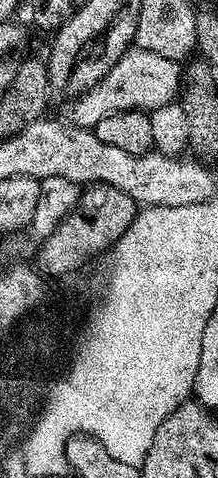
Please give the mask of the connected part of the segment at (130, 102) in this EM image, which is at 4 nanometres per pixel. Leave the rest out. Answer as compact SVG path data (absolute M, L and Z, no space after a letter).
M131 47L113 64L111 71L99 79L99 83L86 89L72 102L73 110L70 111L68 120L80 129L93 130L99 119L107 119L107 115L115 115L119 111L152 111L163 107L168 100L176 98L182 89L182 62L155 55L155 51Z

